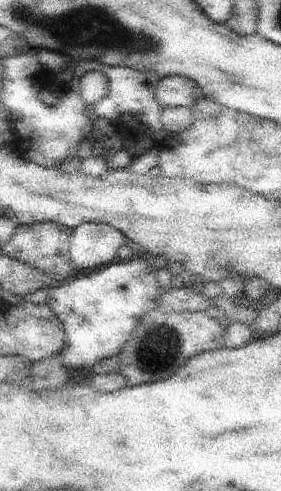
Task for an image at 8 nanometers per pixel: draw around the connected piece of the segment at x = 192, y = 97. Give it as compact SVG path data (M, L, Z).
M168 75L158 81L155 95L158 104L168 107L193 107L204 94L203 90L184 75Z

